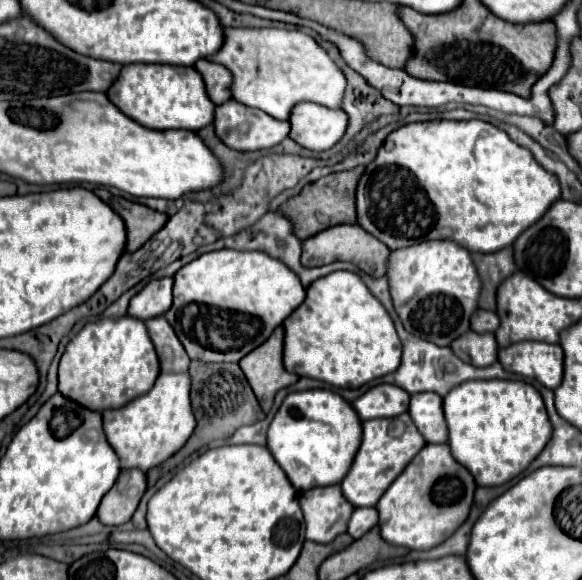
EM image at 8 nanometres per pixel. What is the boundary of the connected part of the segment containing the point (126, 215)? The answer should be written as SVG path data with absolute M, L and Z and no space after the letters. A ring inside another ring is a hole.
M114 198L112 206L116 208L116 212L122 216L124 224L126 224L126 232L128 232L126 252L136 252L168 220L166 214L150 210L144 204L138 204L138 202L128 202L124 198Z

